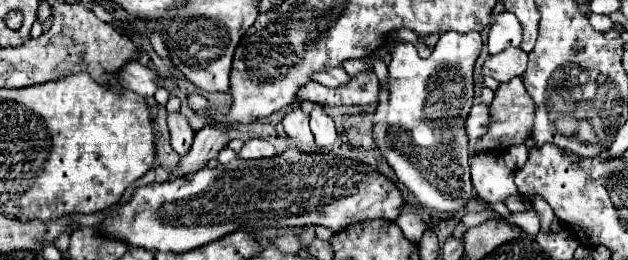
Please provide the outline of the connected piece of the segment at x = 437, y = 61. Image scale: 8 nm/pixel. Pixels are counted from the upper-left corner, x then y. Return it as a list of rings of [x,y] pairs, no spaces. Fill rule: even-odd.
[[[478,31],[472,33],[444,33],[430,57],[422,59],[414,45],[396,43],[392,51],[392,61],[388,65],[388,83],[380,83],[378,107],[374,113],[374,141],[396,171],[400,183],[414,193],[414,197],[428,209],[436,211],[460,211],[470,199],[474,199],[474,189],[470,181],[468,165],[468,137],[466,137],[466,117],[474,105],[474,63],[482,51],[482,39]],[[424,121],[452,121],[454,125],[424,125]]]

